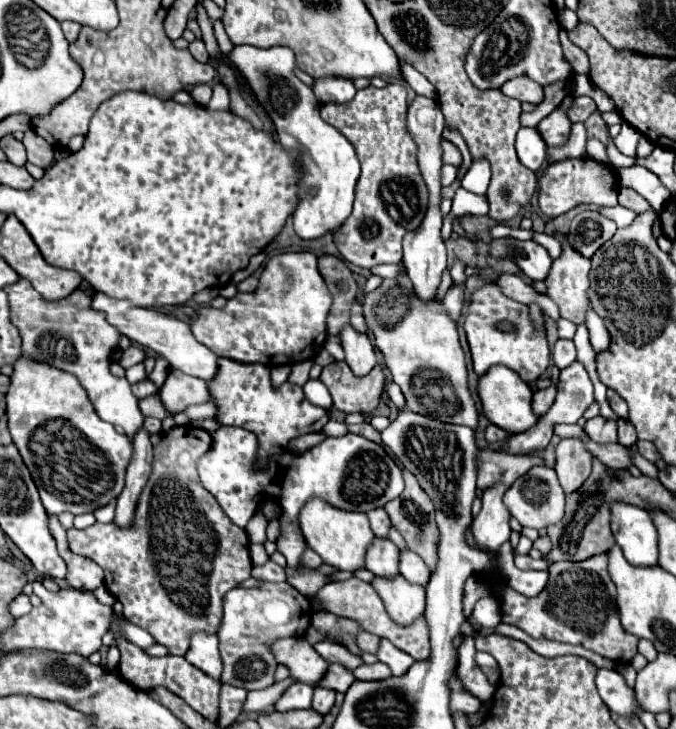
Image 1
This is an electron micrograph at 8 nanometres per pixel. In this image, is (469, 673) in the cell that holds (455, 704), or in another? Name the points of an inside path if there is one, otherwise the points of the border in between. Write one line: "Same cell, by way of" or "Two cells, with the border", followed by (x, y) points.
Two cells, with the border (457, 679), (459, 679), (462, 682), (464, 689), (468, 693), (471, 693), (472, 695), (474, 695), (474, 697), (480, 699), (482, 703)

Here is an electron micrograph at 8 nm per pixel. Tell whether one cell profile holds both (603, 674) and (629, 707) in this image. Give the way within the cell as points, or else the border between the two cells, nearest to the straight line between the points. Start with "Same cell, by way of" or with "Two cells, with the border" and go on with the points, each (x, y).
Same cell, by way of (623, 695)

